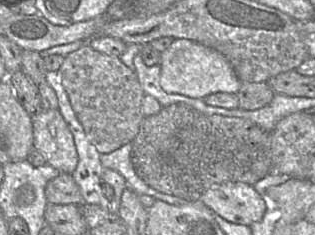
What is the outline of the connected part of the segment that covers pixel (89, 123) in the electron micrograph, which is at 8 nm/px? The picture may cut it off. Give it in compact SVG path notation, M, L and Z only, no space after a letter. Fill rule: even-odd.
M86 43L64 58L59 72L78 120L100 154L112 153L134 141L145 118L142 113L145 92L136 73L119 57L95 51Z

